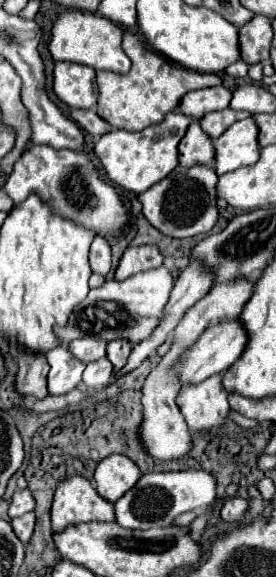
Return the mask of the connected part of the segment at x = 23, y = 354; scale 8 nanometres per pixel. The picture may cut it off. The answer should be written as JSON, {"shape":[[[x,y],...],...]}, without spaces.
{"shape":[[[17,347],[19,353],[19,373],[17,373],[17,391],[23,395],[35,395],[37,399],[45,399],[47,393],[47,373],[49,365],[45,355],[33,353],[25,347]]]}

